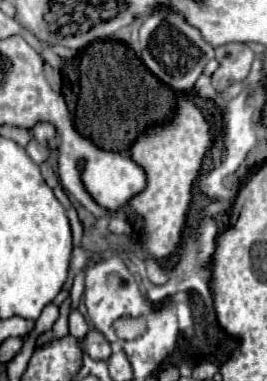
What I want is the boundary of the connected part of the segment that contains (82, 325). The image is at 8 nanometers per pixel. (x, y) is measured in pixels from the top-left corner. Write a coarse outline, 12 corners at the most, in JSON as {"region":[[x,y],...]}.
{"region":[[79,310],[69,314],[69,334],[77,340],[87,334],[83,314]]}

